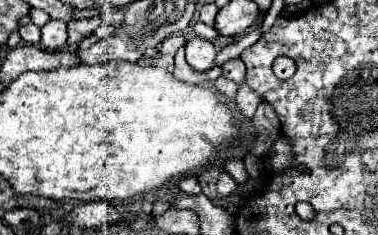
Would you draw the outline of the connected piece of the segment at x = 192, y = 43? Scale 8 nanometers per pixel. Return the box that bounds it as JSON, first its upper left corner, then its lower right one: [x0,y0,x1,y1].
[186,38,216,72]

